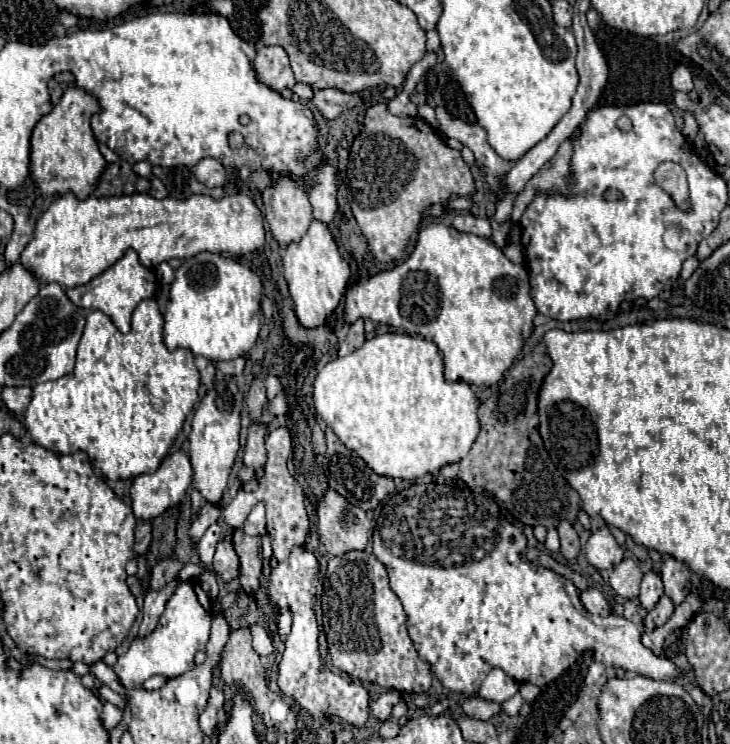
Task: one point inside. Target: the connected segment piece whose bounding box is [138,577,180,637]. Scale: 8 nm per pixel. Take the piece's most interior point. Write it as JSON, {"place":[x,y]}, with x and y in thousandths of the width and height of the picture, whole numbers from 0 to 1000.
{"place":[211,809]}

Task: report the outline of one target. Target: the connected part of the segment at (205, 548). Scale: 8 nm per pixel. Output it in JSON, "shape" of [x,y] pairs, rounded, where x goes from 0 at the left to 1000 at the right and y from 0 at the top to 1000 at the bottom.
{"shape":[[[293,703],[285,708],[279,722],[271,727],[271,743],[282,762],[288,762],[288,757],[290,757],[290,749],[293,749],[296,733],[299,733],[299,722],[301,722],[301,704]]]}

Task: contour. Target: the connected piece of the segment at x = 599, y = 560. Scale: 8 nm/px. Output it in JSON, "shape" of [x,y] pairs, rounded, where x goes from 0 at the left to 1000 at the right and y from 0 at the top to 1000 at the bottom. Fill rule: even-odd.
{"shape":[[[819,711],[803,727],[803,751],[819,767],[838,767],[852,754],[852,735],[833,711]]]}

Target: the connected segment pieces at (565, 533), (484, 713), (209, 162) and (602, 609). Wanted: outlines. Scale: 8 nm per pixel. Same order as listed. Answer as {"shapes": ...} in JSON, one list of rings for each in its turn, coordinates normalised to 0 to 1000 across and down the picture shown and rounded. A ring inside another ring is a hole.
{"shapes":[[[[770,700],[764,706],[764,719],[767,719],[767,743],[773,746],[775,754],[786,754],[795,746],[795,727],[786,708]]],[[[641,937],[636,945],[633,945],[633,953],[641,964],[649,964],[649,966],[660,966],[660,969],[668,969],[671,964],[682,961],[688,956],[688,950],[677,942],[668,942],[668,940],[660,940],[660,937]]],[[[282,211],[266,222],[266,235],[282,251],[307,251],[312,243],[304,219],[299,219],[299,214],[288,214],[288,211]]],[[[819,792],[797,794],[795,805],[797,805],[797,813],[803,816],[803,821],[808,821],[811,827],[822,827],[822,829],[836,827],[836,813],[833,813],[833,808],[827,805],[827,800]]]]}

